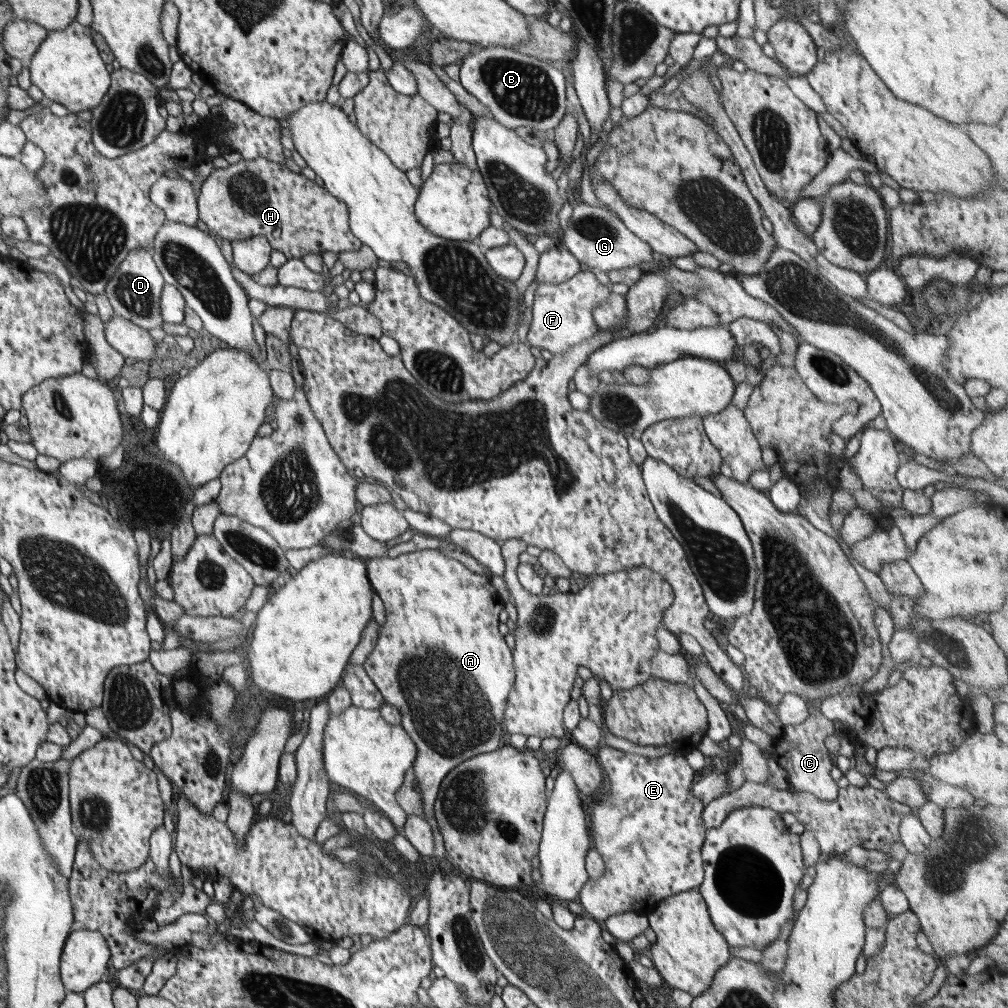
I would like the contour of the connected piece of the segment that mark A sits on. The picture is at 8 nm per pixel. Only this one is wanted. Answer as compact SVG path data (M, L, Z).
M438 549L366 560L366 572L373 591L384 603L386 623L363 667L385 702L398 707L402 715L400 725L416 744L413 769L422 795L425 812L422 818L432 828L435 840L432 856L439 859L447 850L435 820L434 803L443 778L465 760L494 752L503 745L503 718L516 679L511 641L498 629L499 614L505 608L505 602L488 577L475 574L462 562L444 556Z

